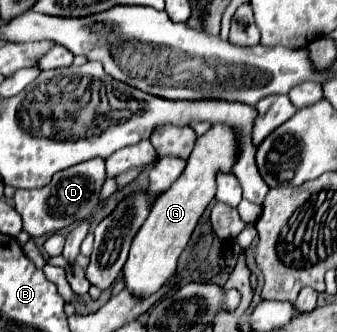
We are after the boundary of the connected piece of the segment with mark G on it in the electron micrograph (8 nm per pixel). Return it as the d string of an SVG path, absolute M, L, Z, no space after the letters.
M223 124L213 126L207 134L197 138L195 148L187 160L187 168L173 182L173 186L157 198L149 218L145 220L145 224L141 226L141 230L137 232L131 244L129 258L123 268L123 282L125 282L125 288L135 298L149 298L151 294L159 292L175 276L179 256L189 246L189 238L203 210L215 196L215 174L219 170L231 172L235 154L237 154L237 138Z

